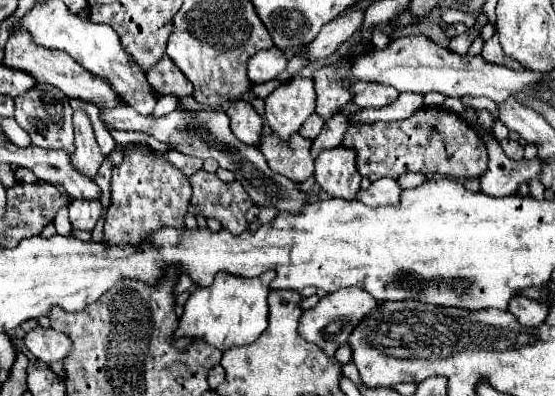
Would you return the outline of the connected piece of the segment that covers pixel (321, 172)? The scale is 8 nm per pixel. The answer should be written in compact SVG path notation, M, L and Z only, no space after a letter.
M344 147L322 151L316 159L314 179L330 197L354 201L362 179L356 171L356 153Z

